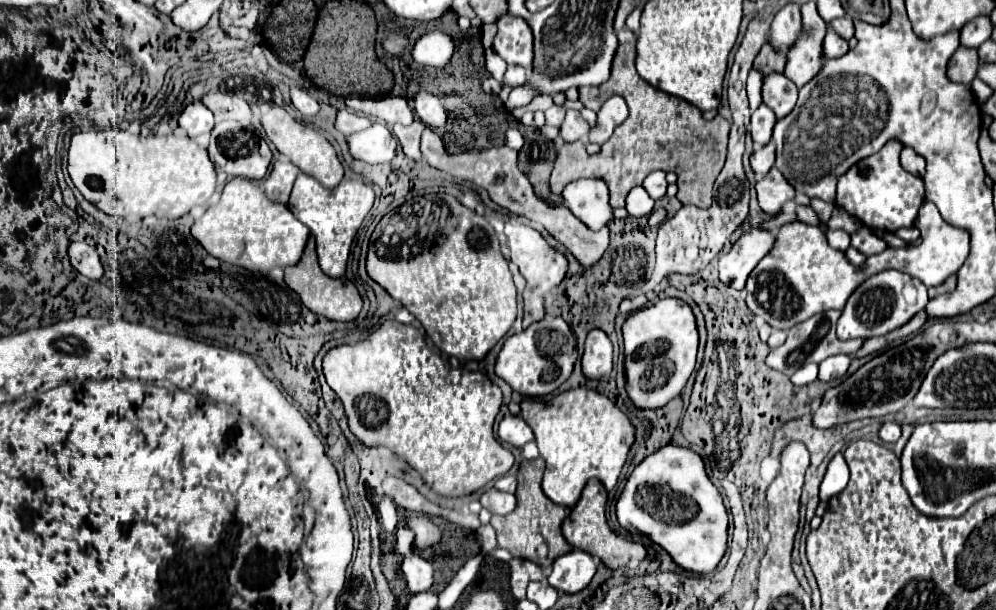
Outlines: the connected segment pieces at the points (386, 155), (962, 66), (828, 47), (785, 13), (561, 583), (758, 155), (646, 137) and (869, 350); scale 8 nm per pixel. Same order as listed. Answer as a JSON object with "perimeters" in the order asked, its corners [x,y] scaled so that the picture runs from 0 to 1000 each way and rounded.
{"perimeters":[[[[377,203],[368,213],[356,216],[348,223],[348,233],[350,233],[350,246],[354,259],[364,262],[368,269],[393,266],[399,249],[397,226],[391,216],[391,210],[387,210],[385,203]]],[[[963,75],[961,85],[959,85],[959,89],[955,92],[955,98],[953,98],[951,128],[953,128],[955,134],[973,141],[975,131],[981,125],[981,111],[983,111],[981,82],[971,82],[971,79]]],[[[830,49],[828,62],[826,62],[826,95],[842,95],[850,85],[850,69],[846,62],[842,62],[842,56],[838,56],[838,49]]],[[[790,7],[788,13],[784,13],[778,23],[778,33],[774,39],[774,66],[776,75],[790,82],[792,72],[798,69],[798,59],[802,59],[804,49],[804,23],[802,13],[798,13],[798,7]]],[[[573,902],[555,921],[551,957],[559,967],[577,974],[585,967],[597,941],[595,911],[585,902]]],[[[776,233],[758,246],[754,256],[754,275],[756,275],[760,292],[766,292],[774,279],[776,266],[778,266],[778,236]]],[[[623,46],[619,56],[621,89],[617,89],[613,128],[599,144],[581,144],[581,164],[589,177],[595,177],[595,170],[605,170],[611,157],[621,154],[630,164],[632,193],[617,210],[615,223],[599,252],[589,252],[587,236],[567,236],[559,249],[557,275],[553,282],[553,315],[563,318],[571,298],[581,292],[605,292],[613,315],[613,338],[626,341],[634,308],[644,305],[650,285],[668,279],[680,285],[682,310],[679,323],[686,336],[710,341],[716,325],[716,298],[728,269],[732,197],[722,187],[716,197],[708,197],[700,174],[650,138],[638,115],[640,56],[632,46]]],[[[883,551],[883,554],[872,554],[872,557],[866,564],[866,570],[862,574],[860,587],[872,584],[872,580],[877,580],[877,577],[883,577],[883,574],[887,574],[887,554],[885,554],[885,551]]]]}

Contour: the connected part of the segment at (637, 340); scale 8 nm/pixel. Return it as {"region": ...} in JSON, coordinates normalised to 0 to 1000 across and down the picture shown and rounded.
{"region":[[[668,489],[668,492],[662,492],[662,495],[656,498],[656,502],[650,502],[650,505],[644,505],[644,508],[640,508],[640,511],[636,511],[636,515],[628,525],[628,531],[626,531],[626,557],[628,557],[628,616],[630,616],[630,646],[632,646],[632,652],[636,656],[638,666],[642,666],[642,669],[662,669],[662,666],[668,666],[672,656],[676,656],[678,649],[684,646],[686,633],[690,630],[690,600],[694,603],[694,610],[696,610],[696,603],[698,603],[698,593],[694,593],[694,590],[698,590],[698,584],[700,584],[700,564],[702,564],[699,523],[694,502],[692,502],[690,495],[686,495],[686,492],[682,492],[682,489]]]}

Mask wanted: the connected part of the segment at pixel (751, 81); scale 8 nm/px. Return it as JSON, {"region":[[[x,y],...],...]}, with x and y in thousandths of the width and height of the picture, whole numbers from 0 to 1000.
{"region":[[[756,111],[750,128],[750,157],[756,180],[764,170],[764,134],[766,134],[766,121]]]}

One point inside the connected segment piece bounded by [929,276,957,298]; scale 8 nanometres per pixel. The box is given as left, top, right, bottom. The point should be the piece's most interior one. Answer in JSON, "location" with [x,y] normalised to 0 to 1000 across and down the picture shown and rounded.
{"location":[953,467]}

